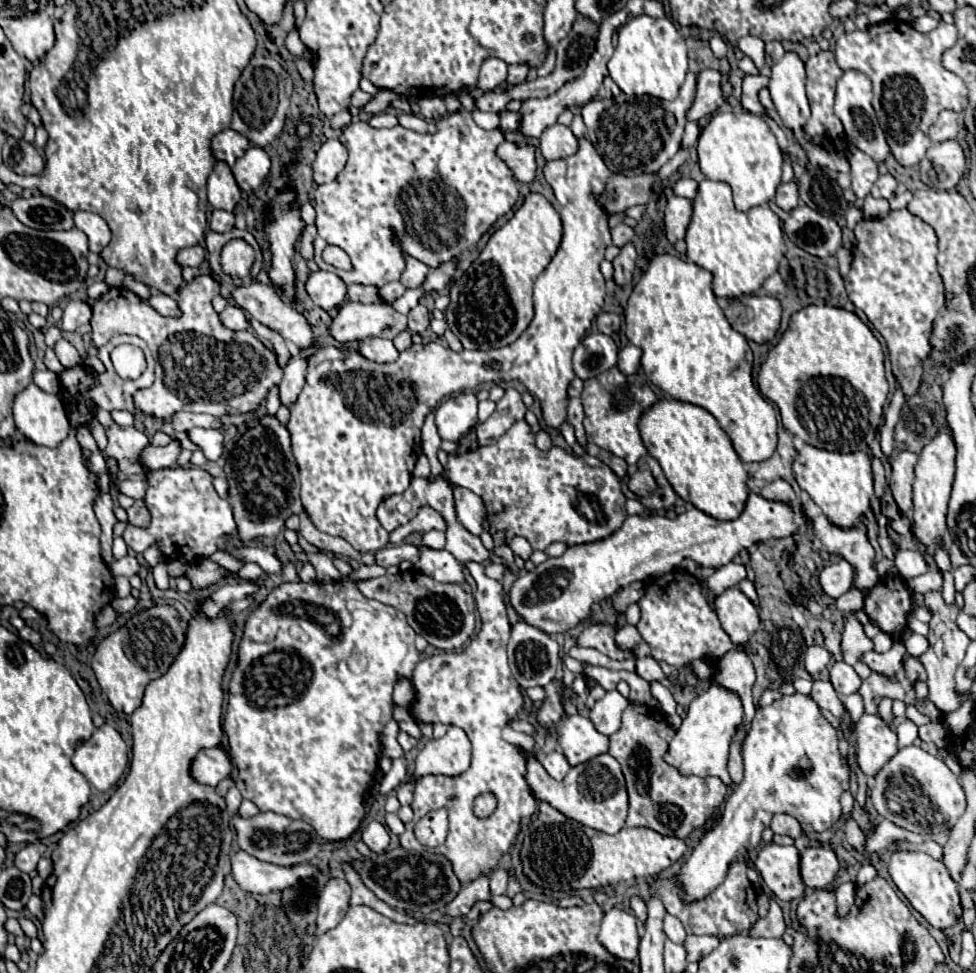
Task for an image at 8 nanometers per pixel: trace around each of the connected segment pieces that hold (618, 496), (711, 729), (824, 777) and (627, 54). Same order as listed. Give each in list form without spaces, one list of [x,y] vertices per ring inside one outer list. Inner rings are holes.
[[[526,420],[516,422],[492,446],[480,446],[456,458],[446,452],[440,452],[438,460],[448,470],[450,480],[460,480],[460,486],[476,490],[476,494],[482,494],[490,534],[504,532],[506,544],[510,544],[514,536],[524,536],[534,550],[546,550],[552,542],[566,542],[568,546],[594,542],[616,532],[626,518],[626,496],[620,490],[620,478],[612,472],[610,466],[606,466],[604,462],[600,462],[590,454],[574,456],[558,446],[552,446],[548,452],[538,450],[534,444],[534,434]]]
[[[710,686],[704,694],[698,694],[690,708],[688,716],[684,718],[682,726],[676,730],[676,736],[670,740],[668,752],[664,754],[664,760],[674,766],[682,776],[718,776],[728,788],[734,788],[728,772],[728,746],[732,742],[732,736],[742,722],[744,710],[738,694]]]
[[[796,692],[792,696],[782,696],[774,700],[770,706],[758,708],[752,726],[742,742],[742,758],[744,758],[744,778],[728,796],[722,818],[710,832],[706,832],[700,838],[684,866],[674,874],[674,880],[678,882],[686,904],[704,900],[712,890],[716,890],[724,882],[730,864],[742,862],[748,852],[760,846],[762,832],[770,826],[774,814],[782,812],[794,816],[802,824],[802,830],[806,834],[832,828],[842,814],[840,794],[850,788],[850,770],[846,760],[842,760],[840,756],[834,726],[822,716],[818,704],[810,696]]]
[[[636,16],[620,30],[620,42],[608,62],[612,80],[624,94],[650,94],[662,100],[672,100],[678,96],[684,76],[688,72],[686,42],[668,18]]]

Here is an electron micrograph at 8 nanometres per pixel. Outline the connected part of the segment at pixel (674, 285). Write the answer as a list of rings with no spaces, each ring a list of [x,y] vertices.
[[[674,254],[654,256],[648,270],[634,286],[624,316],[626,338],[642,348],[642,368],[652,384],[670,394],[674,400],[706,408],[730,436],[734,450],[744,462],[762,462],[764,458],[772,456],[778,442],[776,410],[768,400],[762,398],[760,390],[752,382],[752,350],[748,340],[728,324],[724,312],[716,304],[716,296],[712,292],[712,274],[708,270]]]

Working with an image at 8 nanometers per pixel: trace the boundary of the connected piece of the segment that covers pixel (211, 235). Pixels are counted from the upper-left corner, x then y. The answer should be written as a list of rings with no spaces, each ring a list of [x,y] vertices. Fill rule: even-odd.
[[[234,228],[234,230],[226,232],[226,234],[212,232],[212,230],[210,230],[210,232],[206,234],[206,250],[208,250],[208,256],[210,256],[212,272],[214,272],[216,276],[220,276],[220,280],[222,280],[222,282],[230,282],[230,276],[226,276],[226,274],[222,272],[222,264],[220,264],[220,250],[224,248],[224,244],[228,244],[230,240],[236,240],[236,238],[246,240],[246,242],[255,249],[258,256],[261,256],[259,244],[248,230],[238,230],[238,228]]]

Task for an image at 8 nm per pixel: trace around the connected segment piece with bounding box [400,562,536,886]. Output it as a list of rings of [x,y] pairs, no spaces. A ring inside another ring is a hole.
[[[466,562],[466,568],[478,584],[476,606],[482,618],[482,628],[472,638],[470,646],[464,648],[464,652],[434,654],[418,662],[412,676],[416,690],[412,714],[416,722],[442,722],[460,726],[472,742],[472,766],[460,778],[424,776],[416,780],[416,792],[412,800],[414,818],[406,824],[406,832],[400,836],[400,844],[406,850],[430,850],[446,856],[462,886],[472,882],[472,878],[478,878],[480,870],[490,872],[498,864],[500,856],[510,850],[520,830],[520,820],[524,816],[532,816],[536,810],[536,798],[524,778],[526,760],[518,752],[518,746],[502,740],[502,728],[522,708],[522,692],[518,682],[512,678],[506,658],[510,622],[506,616],[502,586],[484,574],[482,564]],[[486,790],[496,794],[498,808],[490,818],[482,820],[472,814],[472,802]],[[438,808],[448,810],[448,840],[438,848],[420,848],[420,842],[414,838],[414,824],[420,820],[420,816]]]

